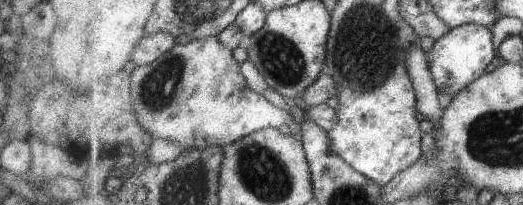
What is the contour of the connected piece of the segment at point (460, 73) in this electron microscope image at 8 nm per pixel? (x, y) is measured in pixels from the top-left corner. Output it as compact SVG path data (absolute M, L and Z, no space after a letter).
M478 23L454 28L444 39L435 41L429 61L442 97L447 99L456 97L460 91L464 91L468 85L472 85L476 79L485 75L486 69L496 59L498 52L492 27Z

